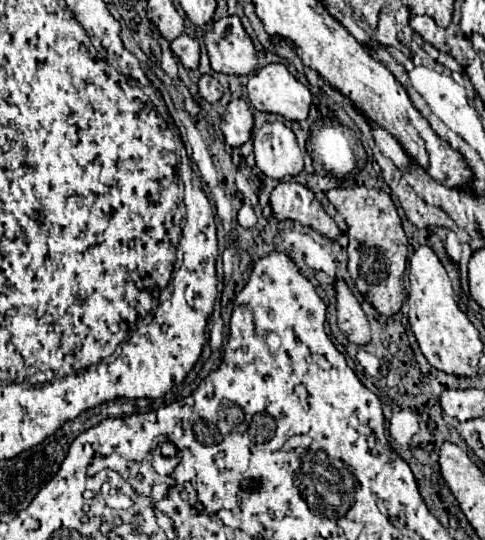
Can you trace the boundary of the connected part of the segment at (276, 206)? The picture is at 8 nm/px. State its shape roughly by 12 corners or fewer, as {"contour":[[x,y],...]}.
{"contour":[[294,180],[272,190],[276,220],[290,218],[328,240],[340,228],[312,190]]}

